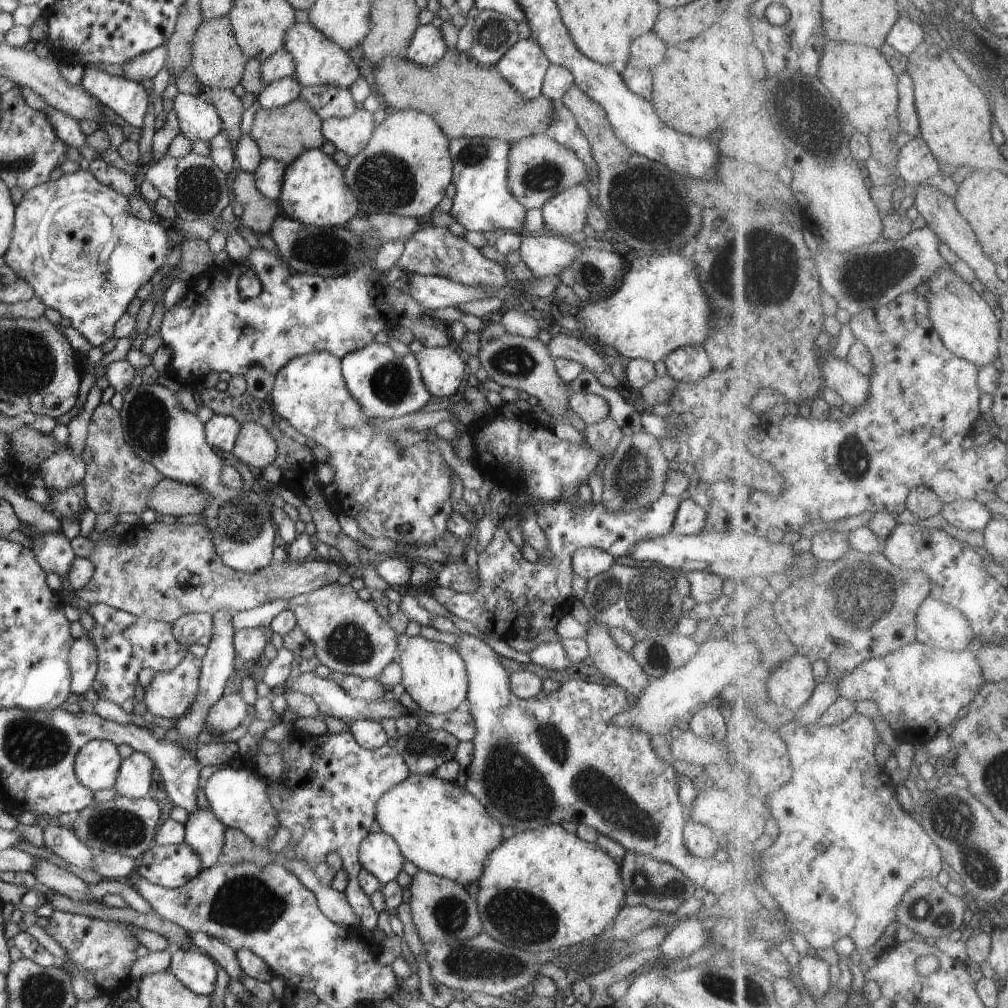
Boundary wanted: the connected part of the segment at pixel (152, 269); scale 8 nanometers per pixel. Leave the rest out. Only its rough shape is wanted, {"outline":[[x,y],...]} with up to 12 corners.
{"outline":[[89,170],[26,191],[6,265],[92,347],[174,248]]}

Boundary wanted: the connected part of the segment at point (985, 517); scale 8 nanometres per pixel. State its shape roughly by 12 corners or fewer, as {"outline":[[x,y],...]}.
{"outline":[[961,499],[943,516],[957,528],[983,533],[996,517],[986,504]]}

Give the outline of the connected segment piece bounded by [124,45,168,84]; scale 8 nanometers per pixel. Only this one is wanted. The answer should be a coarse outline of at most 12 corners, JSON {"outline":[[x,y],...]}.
{"outline":[[161,45],[124,66],[125,78],[140,84],[165,67]]}

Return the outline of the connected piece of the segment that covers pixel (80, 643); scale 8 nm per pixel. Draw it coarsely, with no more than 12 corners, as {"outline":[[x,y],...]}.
{"outline":[[88,636],[70,650],[72,693],[86,695],[97,674],[97,651]]}

